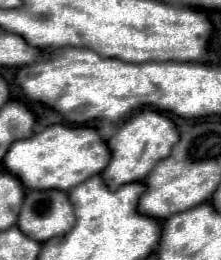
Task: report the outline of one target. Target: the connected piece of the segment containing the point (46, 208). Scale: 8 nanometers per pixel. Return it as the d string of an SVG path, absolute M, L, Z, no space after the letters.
M28 191L28 195L24 197L24 203L22 203L22 209L20 209L20 215L18 215L18 229L34 239L34 241L48 241L52 237L60 237L60 235L66 235L76 223L76 217L74 217L74 207L68 203L68 195L64 191Z

